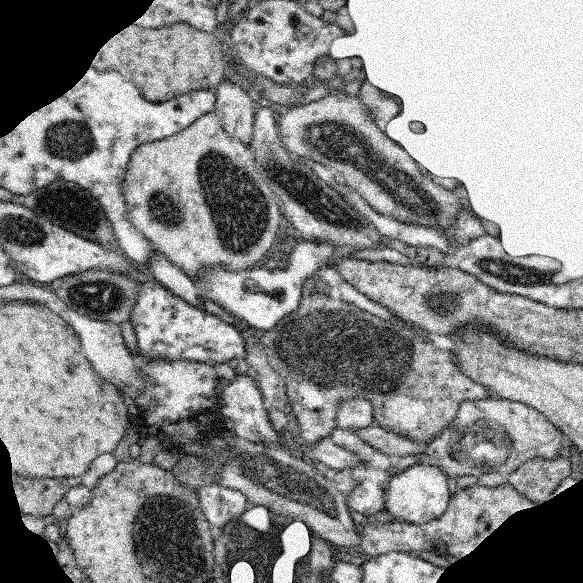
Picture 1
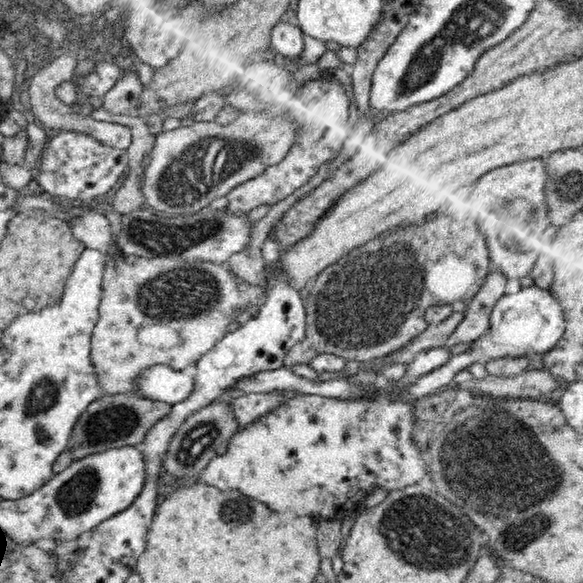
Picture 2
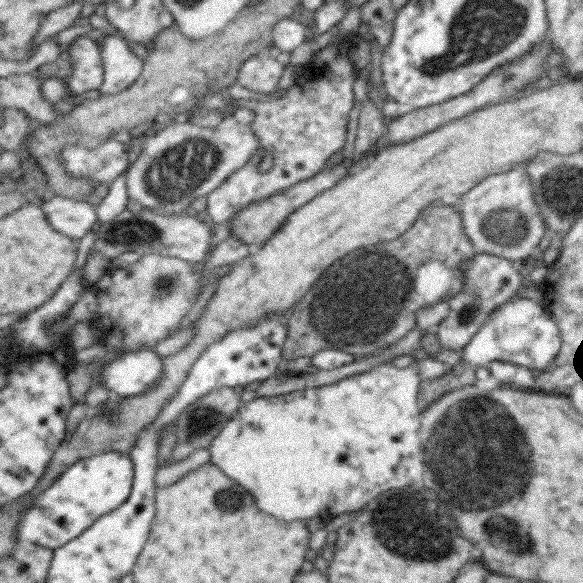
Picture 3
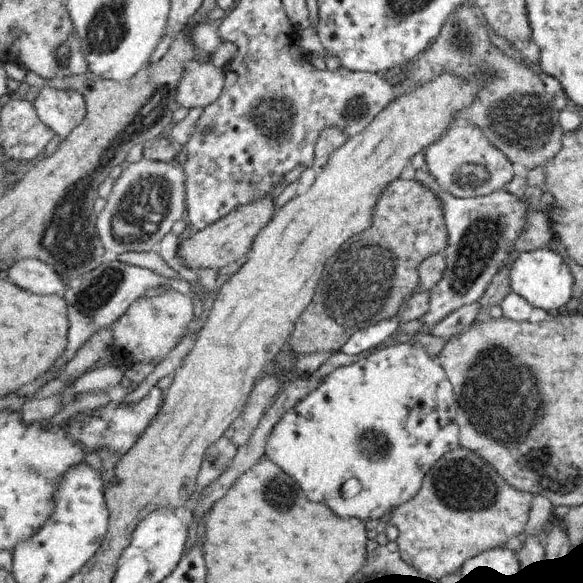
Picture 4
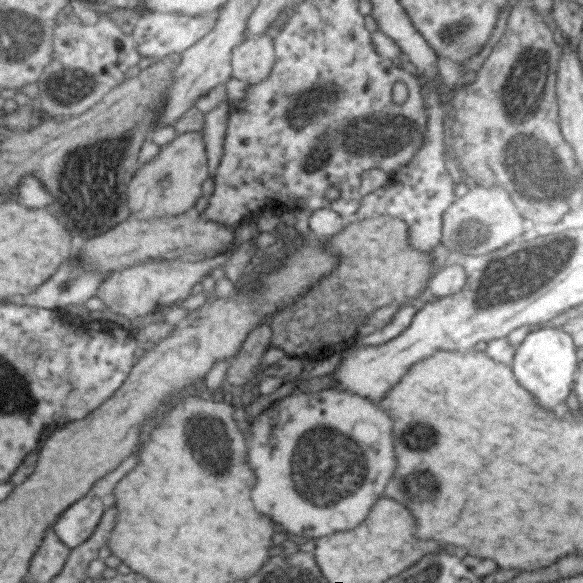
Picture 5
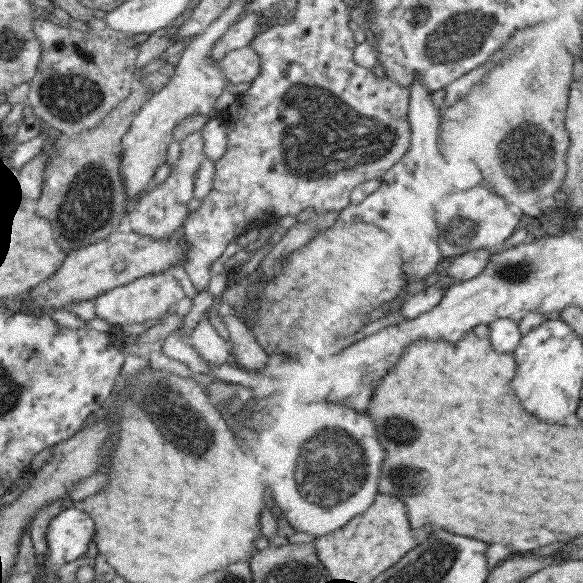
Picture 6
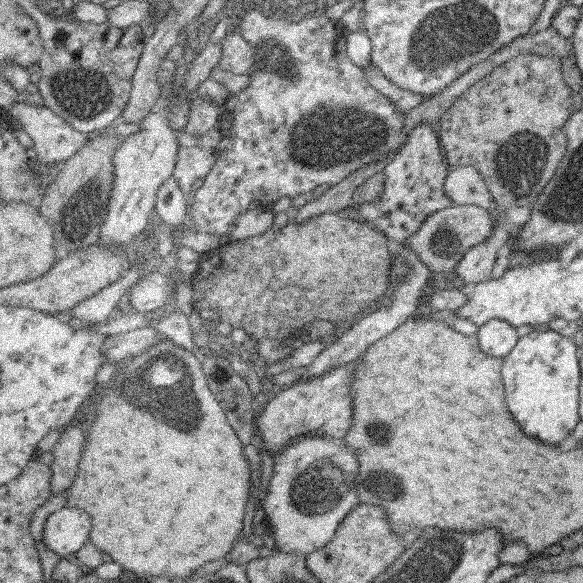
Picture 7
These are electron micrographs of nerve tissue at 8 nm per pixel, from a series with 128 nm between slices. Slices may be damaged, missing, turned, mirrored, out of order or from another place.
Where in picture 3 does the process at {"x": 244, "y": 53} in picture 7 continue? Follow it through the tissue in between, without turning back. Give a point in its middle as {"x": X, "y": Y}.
{"x": 262, "y": 74}

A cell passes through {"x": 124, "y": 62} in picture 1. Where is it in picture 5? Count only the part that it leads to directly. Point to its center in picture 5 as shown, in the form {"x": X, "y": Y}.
{"x": 9, "y": 252}

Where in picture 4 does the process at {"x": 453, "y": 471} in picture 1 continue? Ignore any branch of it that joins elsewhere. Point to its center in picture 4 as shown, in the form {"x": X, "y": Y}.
{"x": 464, "y": 162}

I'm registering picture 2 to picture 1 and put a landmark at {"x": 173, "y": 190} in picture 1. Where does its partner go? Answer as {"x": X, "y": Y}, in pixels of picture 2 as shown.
{"x": 147, "y": 335}

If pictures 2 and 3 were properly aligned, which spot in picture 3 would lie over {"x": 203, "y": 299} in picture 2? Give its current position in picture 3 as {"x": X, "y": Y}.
{"x": 197, "y": 296}

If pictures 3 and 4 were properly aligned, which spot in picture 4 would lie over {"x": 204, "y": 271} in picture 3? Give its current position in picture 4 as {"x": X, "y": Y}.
{"x": 202, "y": 295}

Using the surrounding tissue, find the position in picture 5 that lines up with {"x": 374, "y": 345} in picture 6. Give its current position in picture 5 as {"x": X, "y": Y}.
{"x": 369, "y": 352}

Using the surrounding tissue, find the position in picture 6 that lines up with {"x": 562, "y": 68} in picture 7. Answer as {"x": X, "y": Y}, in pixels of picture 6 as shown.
{"x": 566, "y": 60}

